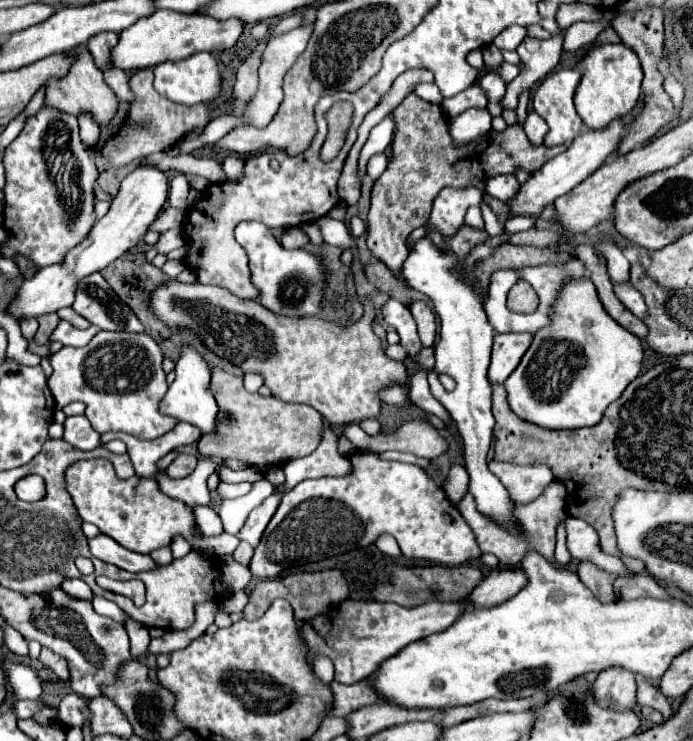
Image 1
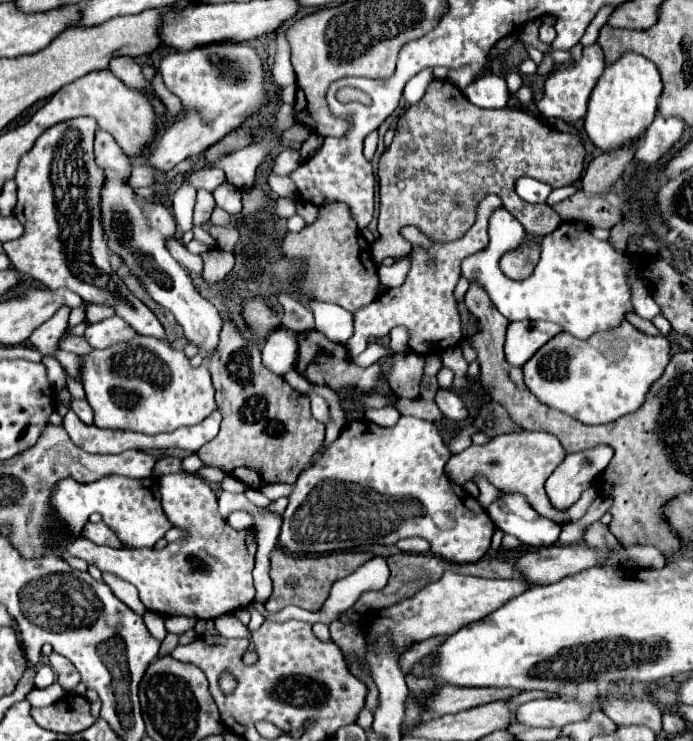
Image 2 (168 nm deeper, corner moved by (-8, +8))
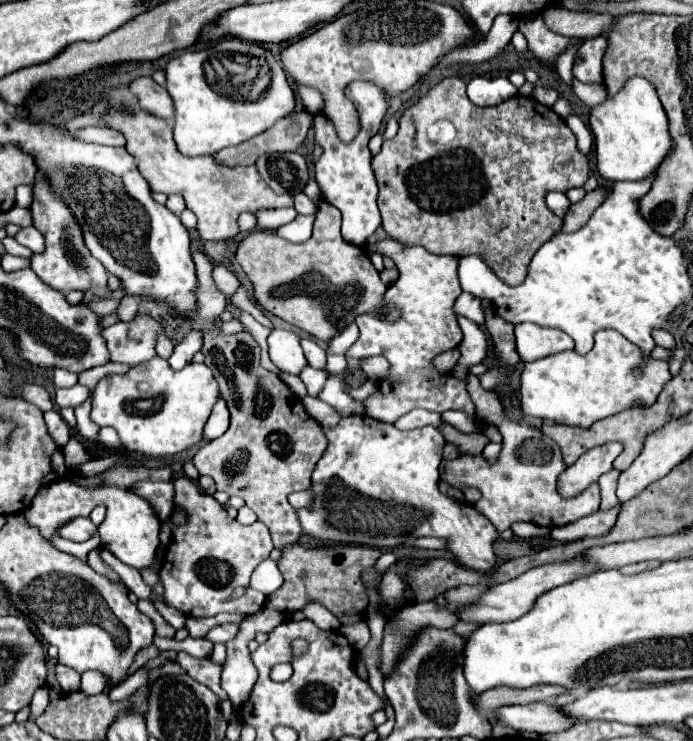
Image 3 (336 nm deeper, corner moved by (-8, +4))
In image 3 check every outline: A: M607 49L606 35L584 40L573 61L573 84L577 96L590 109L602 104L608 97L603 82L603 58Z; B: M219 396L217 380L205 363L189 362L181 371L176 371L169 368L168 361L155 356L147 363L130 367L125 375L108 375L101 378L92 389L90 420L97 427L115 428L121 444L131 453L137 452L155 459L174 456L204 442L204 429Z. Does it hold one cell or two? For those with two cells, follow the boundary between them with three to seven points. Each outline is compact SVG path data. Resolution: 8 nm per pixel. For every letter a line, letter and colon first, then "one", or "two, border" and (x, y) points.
A: two, border (573, 76), (582, 82), (597, 81), (601, 83)
B: one

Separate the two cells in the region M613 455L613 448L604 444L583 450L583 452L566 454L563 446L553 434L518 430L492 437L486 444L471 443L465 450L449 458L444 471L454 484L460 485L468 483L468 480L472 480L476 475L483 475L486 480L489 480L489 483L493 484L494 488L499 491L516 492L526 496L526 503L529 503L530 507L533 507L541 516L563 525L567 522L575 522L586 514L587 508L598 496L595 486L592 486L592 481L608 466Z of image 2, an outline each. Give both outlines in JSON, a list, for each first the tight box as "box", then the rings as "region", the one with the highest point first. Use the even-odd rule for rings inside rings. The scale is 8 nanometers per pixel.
[{"box":[444,430,598,525],"region":[[[518,430],[492,437],[486,444],[471,443],[465,450],[449,458],[444,471],[454,484],[460,485],[468,483],[468,480],[472,480],[476,475],[483,475],[494,488],[526,496],[526,503],[529,503],[530,507],[533,507],[541,516],[563,525],[567,522],[575,522],[584,516],[591,502],[598,496],[595,486],[591,486],[571,508],[565,511],[559,511],[550,504],[544,484],[565,457],[566,452],[563,446],[553,434]]]},{"box":[544,444,613,511],"region":[[[604,444],[566,454],[544,484],[550,504],[559,511],[571,508],[590,489],[594,478],[608,466],[613,455],[613,448]]]}]

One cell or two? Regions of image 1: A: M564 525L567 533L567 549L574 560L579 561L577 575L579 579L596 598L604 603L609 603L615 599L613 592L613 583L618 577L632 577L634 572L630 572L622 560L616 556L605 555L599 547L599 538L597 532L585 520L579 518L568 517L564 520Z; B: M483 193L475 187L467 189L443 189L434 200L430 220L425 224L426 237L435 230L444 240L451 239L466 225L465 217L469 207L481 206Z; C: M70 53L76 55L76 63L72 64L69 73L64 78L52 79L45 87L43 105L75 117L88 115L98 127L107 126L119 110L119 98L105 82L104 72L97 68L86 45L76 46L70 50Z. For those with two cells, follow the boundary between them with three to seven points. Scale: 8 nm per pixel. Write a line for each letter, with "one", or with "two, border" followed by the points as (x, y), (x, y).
A: two, border (579, 561), (581, 559), (591, 560), (617, 577)
B: one
C: one

